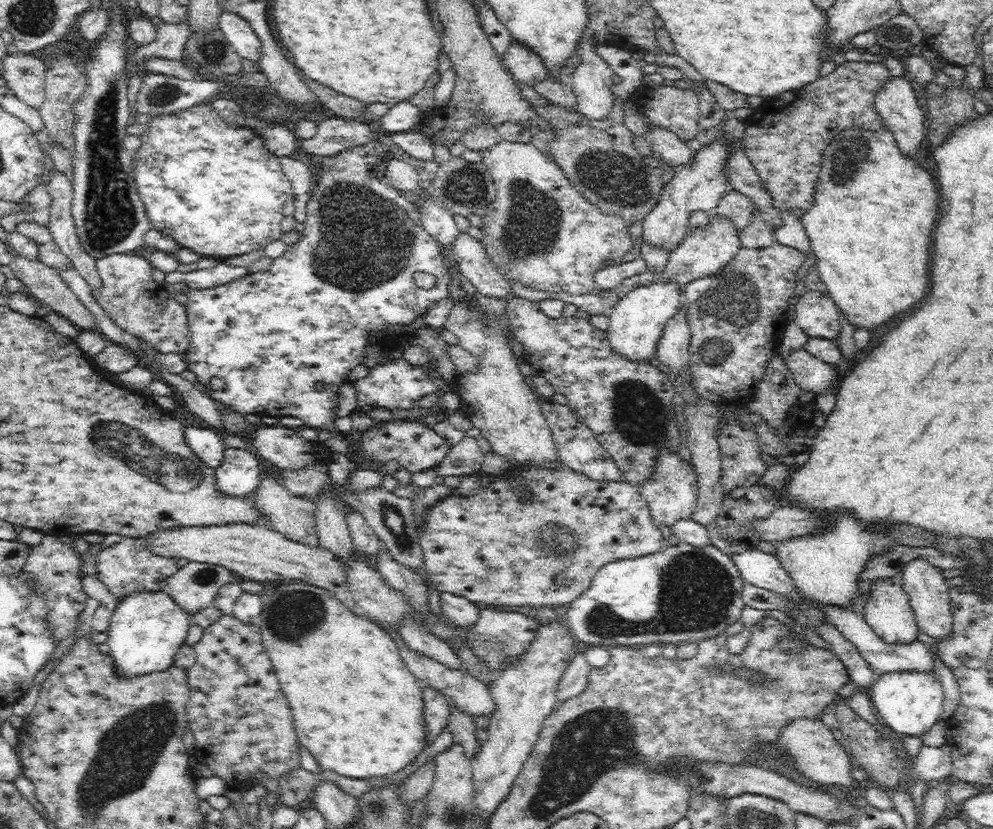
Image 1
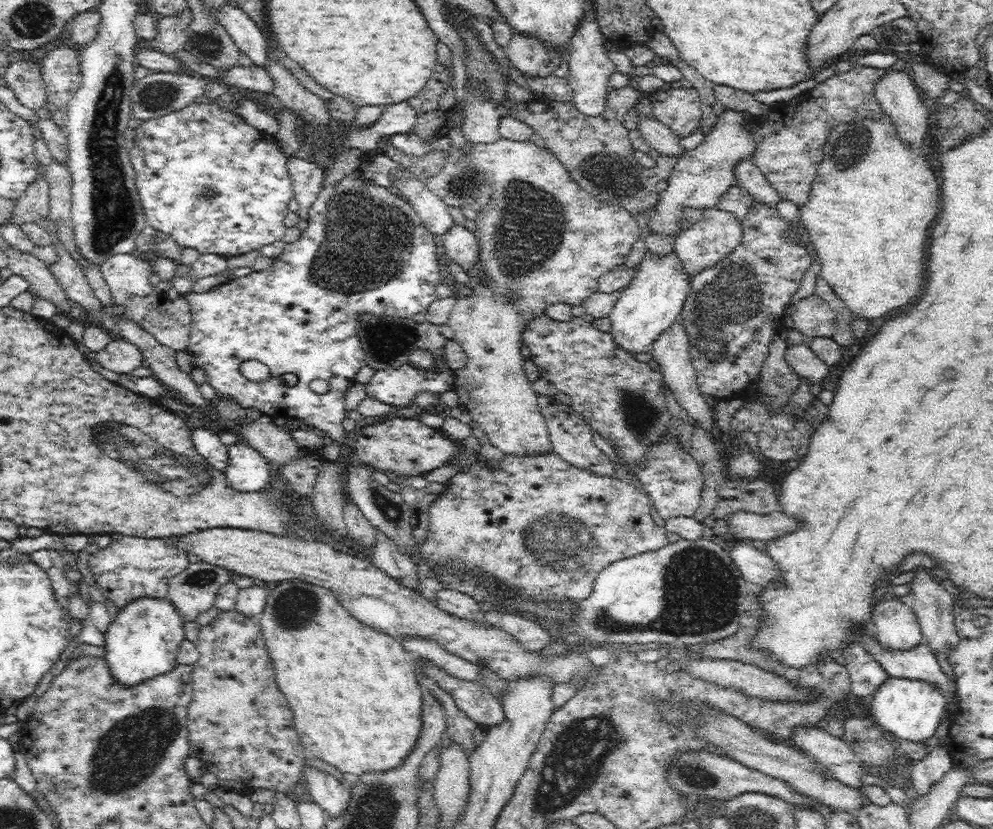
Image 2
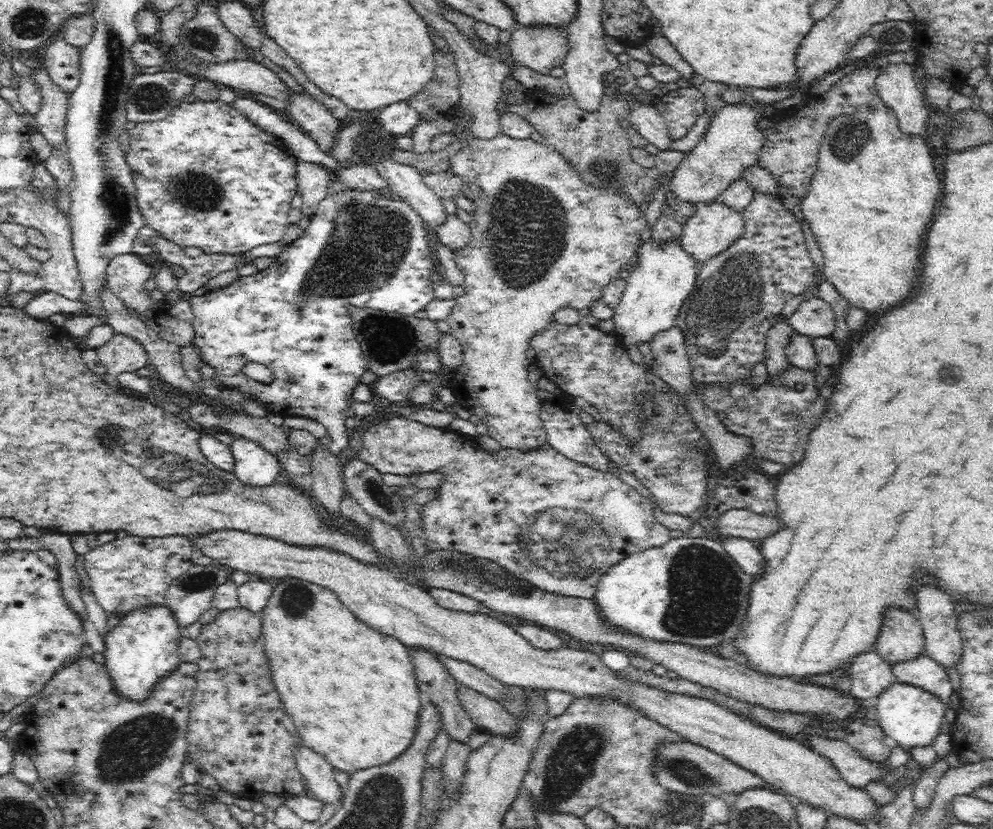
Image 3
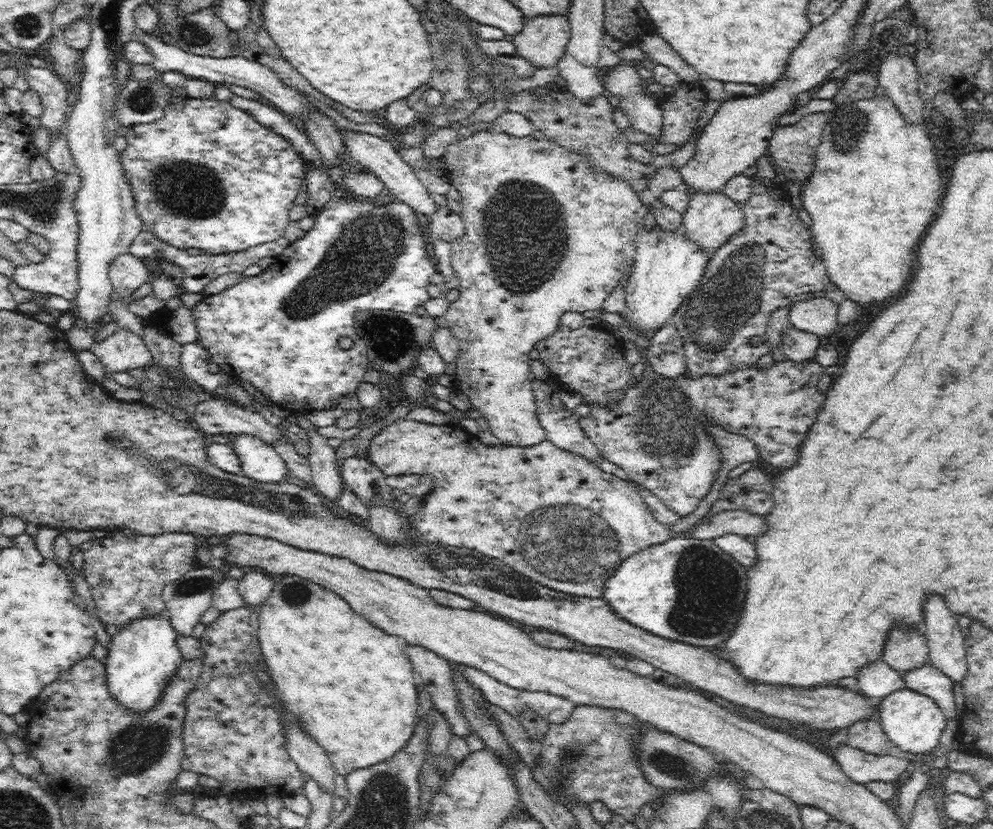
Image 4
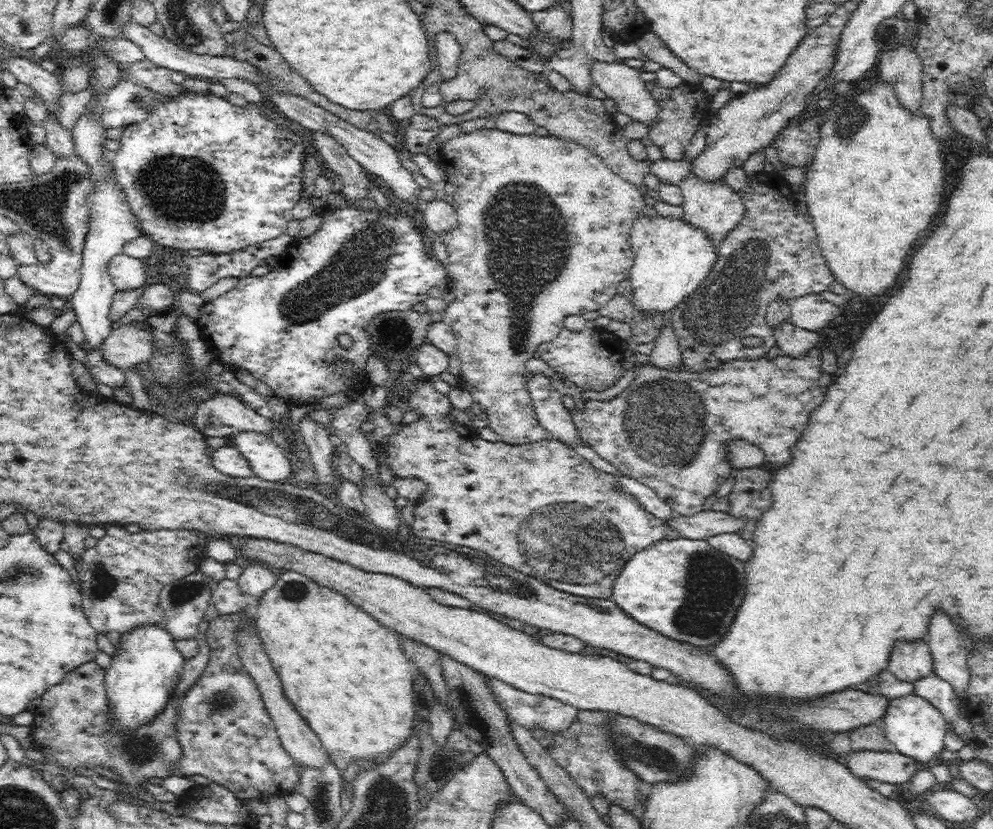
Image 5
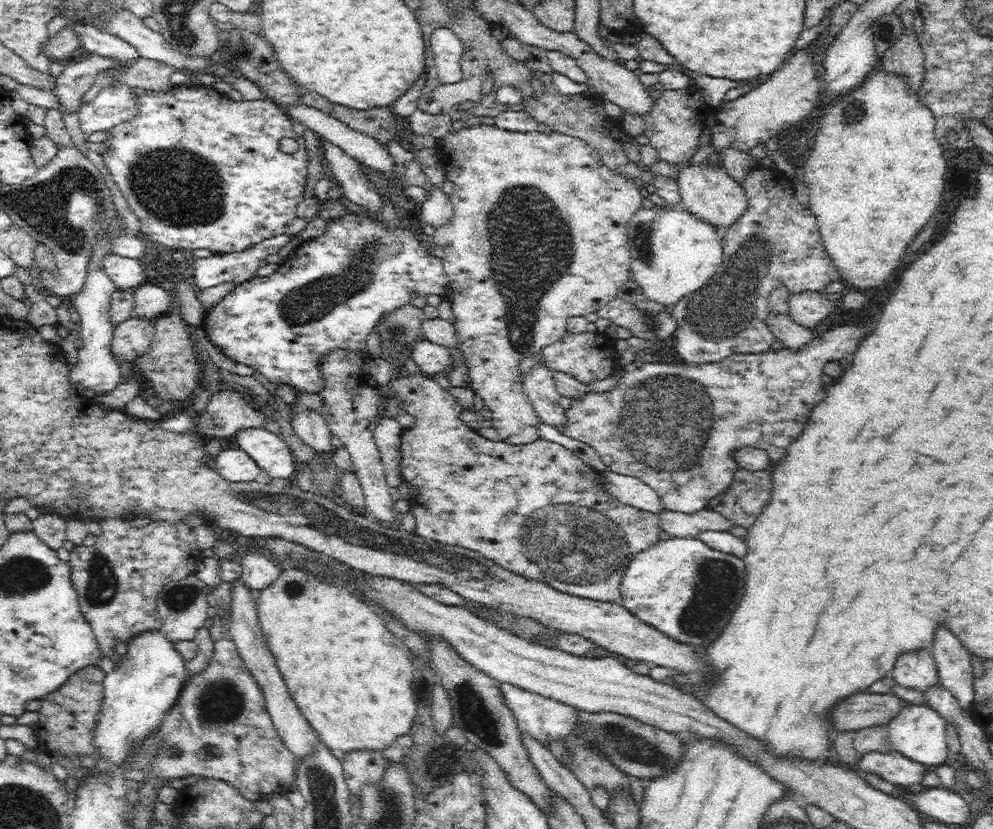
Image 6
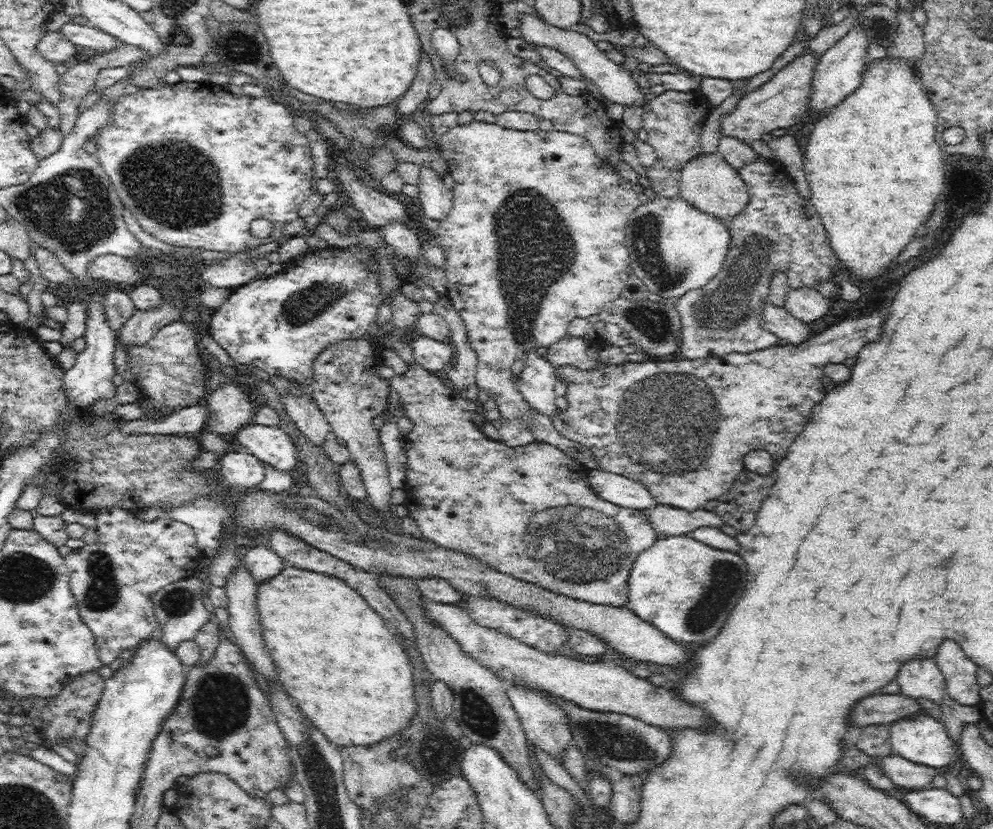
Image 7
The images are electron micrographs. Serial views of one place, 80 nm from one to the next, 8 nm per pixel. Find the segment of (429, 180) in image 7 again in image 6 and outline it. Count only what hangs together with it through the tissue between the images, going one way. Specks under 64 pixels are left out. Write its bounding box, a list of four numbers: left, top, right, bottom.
[420,183,453,229]

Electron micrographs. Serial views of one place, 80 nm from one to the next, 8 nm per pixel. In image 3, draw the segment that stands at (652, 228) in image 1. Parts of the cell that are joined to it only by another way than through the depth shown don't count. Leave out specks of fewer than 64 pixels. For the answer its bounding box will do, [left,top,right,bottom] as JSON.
[670,104,766,203]

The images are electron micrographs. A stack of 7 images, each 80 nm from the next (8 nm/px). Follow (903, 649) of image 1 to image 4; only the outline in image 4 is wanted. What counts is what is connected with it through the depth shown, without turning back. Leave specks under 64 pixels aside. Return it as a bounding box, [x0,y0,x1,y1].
[901,662,956,720]

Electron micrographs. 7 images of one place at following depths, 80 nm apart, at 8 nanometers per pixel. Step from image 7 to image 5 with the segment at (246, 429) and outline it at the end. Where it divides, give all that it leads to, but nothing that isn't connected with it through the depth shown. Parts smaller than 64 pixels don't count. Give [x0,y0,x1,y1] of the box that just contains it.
[234,431,293,482]

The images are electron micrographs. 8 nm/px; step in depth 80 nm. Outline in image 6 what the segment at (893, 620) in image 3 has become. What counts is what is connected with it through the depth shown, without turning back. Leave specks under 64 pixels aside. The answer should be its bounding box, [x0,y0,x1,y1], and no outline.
[890,650,940,693]

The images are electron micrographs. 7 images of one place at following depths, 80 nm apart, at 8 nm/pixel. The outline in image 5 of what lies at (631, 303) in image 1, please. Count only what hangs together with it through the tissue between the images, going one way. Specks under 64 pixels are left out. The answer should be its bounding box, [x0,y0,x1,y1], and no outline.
[630,216,718,312]

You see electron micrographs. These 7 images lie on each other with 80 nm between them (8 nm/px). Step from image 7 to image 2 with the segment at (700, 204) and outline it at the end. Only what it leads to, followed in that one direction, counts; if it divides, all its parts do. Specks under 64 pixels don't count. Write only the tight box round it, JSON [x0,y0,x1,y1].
[673,208,742,278]

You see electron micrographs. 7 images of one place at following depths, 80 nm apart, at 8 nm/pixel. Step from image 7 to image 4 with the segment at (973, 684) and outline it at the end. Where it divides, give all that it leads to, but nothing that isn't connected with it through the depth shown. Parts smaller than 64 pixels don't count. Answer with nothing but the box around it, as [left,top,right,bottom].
[924,596,968,685]

